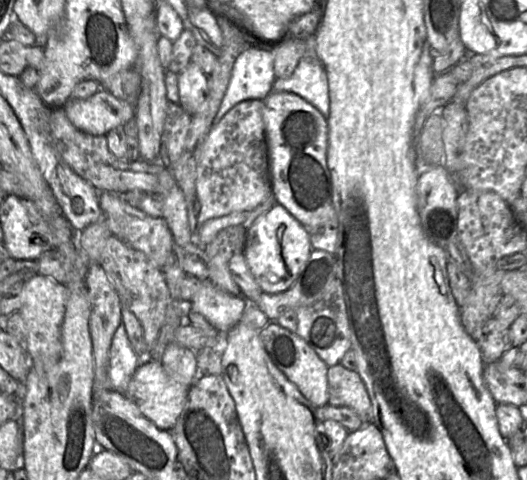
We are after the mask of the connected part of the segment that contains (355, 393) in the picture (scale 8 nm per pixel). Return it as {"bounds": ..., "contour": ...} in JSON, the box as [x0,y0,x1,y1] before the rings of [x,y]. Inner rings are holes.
{"bounds":[328,363,372,422],"contour":[[[341,363],[328,368],[329,404],[353,409],[363,420],[372,422],[372,404],[363,380],[357,371],[345,368]]]}

